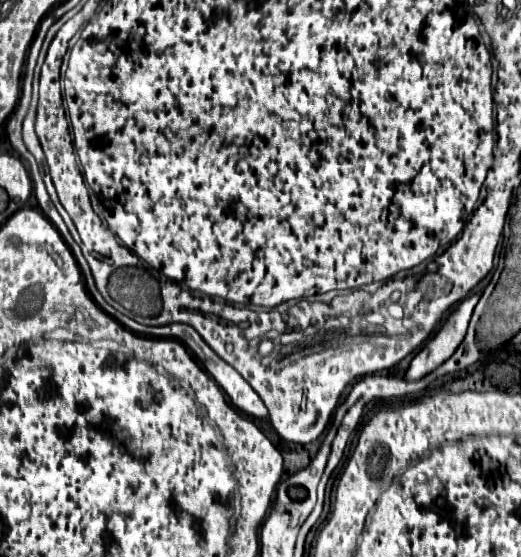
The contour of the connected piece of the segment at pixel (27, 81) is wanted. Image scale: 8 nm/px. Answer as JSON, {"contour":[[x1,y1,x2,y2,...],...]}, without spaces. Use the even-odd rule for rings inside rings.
{"contour":[[26,73,24,75,24,81,22,81,22,93,20,93,20,99,18,99,18,105,16,105,16,109,14,109,14,113,10,115,10,119,8,119,8,123,6,123,6,131,8,131,8,137,10,137,10,143,12,143,12,147,20,153,20,157,24,159,24,163,26,163,26,167,28,167,28,171,30,171,30,177,38,183,38,179,40,179,40,199,44,199,44,197,48,197,48,193,46,193,46,187,44,187,44,183,42,183,42,175,40,175,40,171,38,171,38,163,34,161,34,157,28,153,28,149,24,147,24,143,22,143,22,135,20,135,20,131,22,131,22,119,24,119,24,115,26,115,26,111,28,111,28,105,30,105,30,91,32,91,32,77,30,77,30,73]]}

